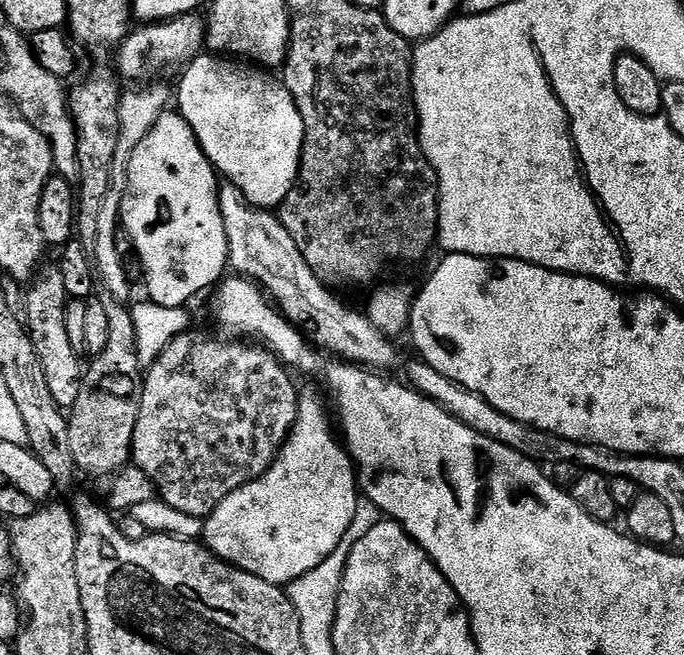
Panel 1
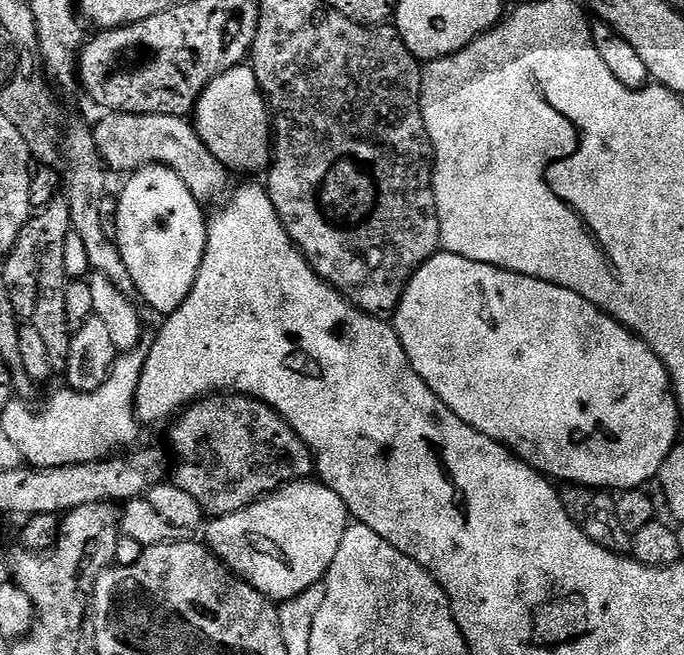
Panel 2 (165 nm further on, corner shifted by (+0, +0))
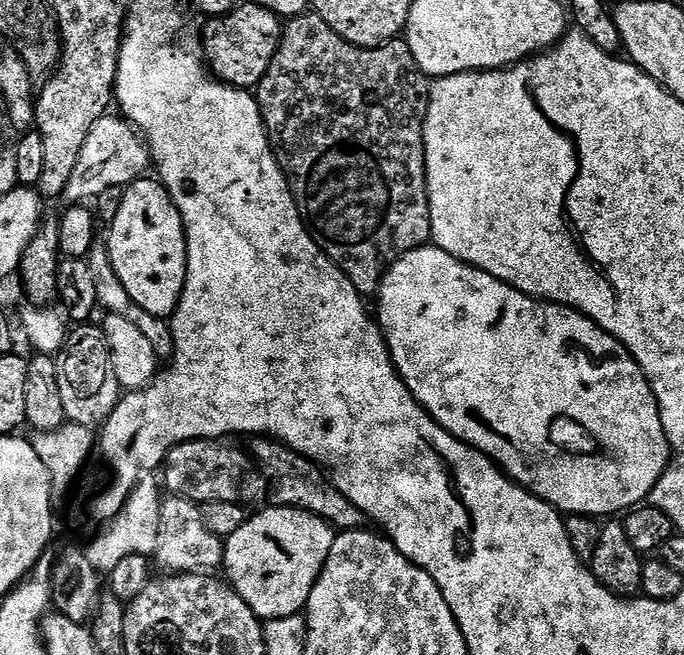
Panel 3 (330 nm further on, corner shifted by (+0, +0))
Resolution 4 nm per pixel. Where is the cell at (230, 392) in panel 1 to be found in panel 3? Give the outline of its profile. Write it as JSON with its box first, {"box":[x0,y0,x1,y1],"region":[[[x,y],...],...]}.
{"box":[251,438,366,532],"region":[[[256,438],[251,441],[251,444],[251,455],[254,457],[260,473],[264,475],[265,482],[269,486],[268,495],[266,497],[269,505],[277,508],[297,508],[303,512],[309,512],[326,521],[333,530],[339,530],[340,532],[351,532],[365,527],[366,517],[364,513],[359,512],[359,510],[332,485],[331,480],[328,479],[319,464],[312,463],[312,461],[307,460],[304,456],[298,455],[294,449],[285,448],[283,444],[271,438]]]}

